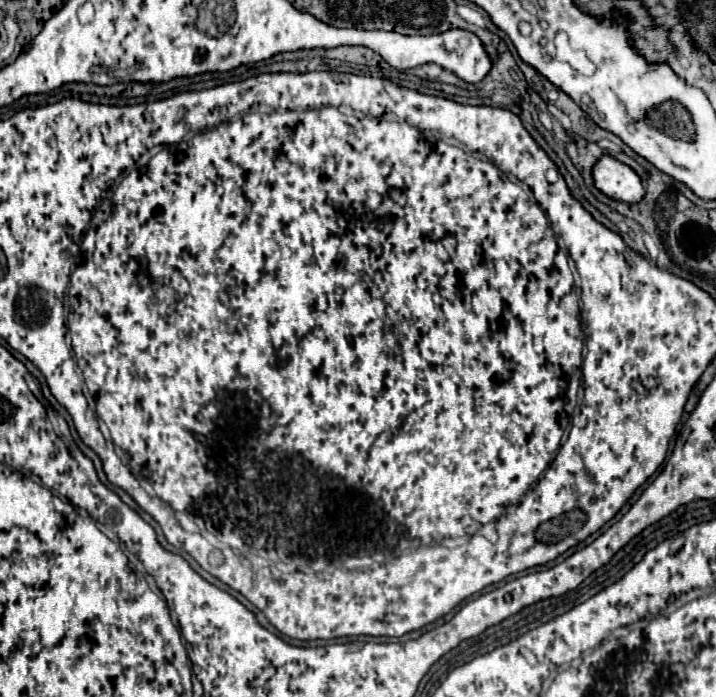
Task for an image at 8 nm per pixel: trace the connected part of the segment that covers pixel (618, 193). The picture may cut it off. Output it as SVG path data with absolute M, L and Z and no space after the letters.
M602 156L594 166L596 188L620 202L640 202L646 194L640 176L614 156Z

